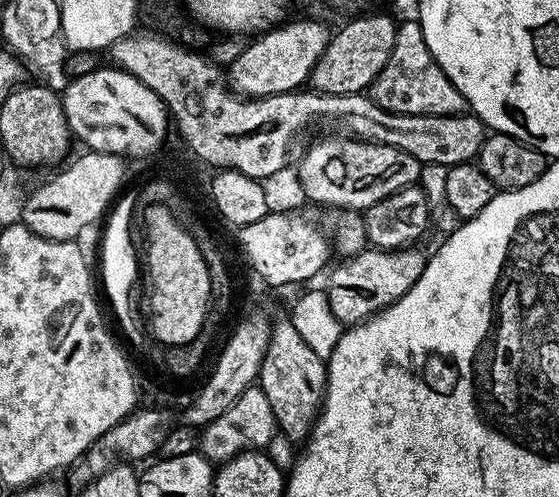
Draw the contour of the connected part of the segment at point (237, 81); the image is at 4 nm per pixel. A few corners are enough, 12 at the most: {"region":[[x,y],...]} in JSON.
{"region":[[290,19],[251,40],[227,66],[245,98],[309,80],[330,27]]}

